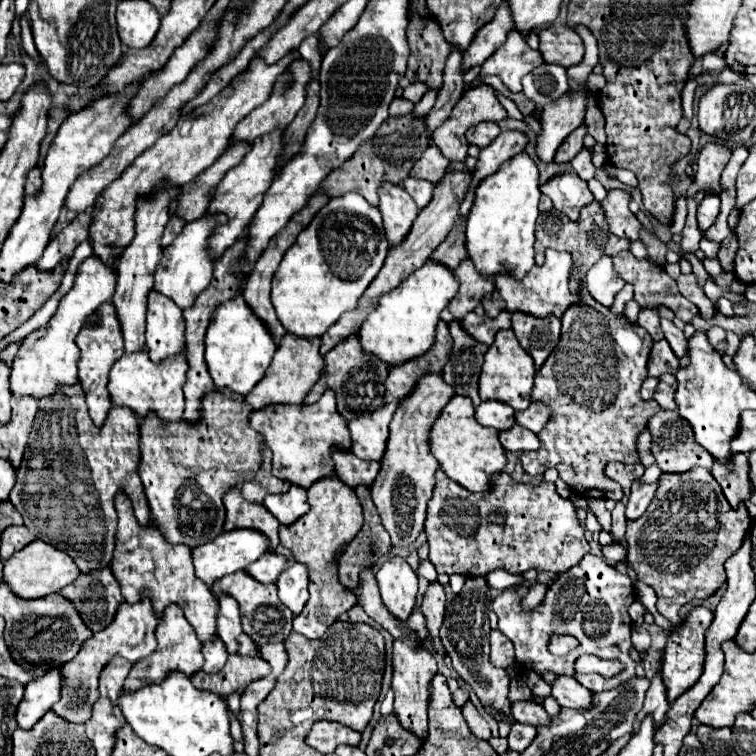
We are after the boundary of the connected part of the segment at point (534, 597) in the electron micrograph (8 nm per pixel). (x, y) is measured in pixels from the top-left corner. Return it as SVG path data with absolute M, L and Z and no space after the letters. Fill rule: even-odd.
M533 582L529 588L529 594L523 598L523 608L525 610L533 610L545 596L548 586L545 582Z

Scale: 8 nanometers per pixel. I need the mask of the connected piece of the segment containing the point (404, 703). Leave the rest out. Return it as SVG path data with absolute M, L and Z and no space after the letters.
M413 638L395 640L393 644L393 692L395 692L395 714L399 724L413 732L421 742L427 740L427 698L429 698L429 682L437 674L435 656L419 646Z

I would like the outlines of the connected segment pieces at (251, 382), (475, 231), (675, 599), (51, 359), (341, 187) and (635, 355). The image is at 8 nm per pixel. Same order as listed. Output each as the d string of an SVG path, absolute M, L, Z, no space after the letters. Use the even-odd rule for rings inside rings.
M243 296L231 298L215 310L205 338L205 362L215 388L245 396L263 378L275 350L277 346L273 342L273 336L269 334L269 330L265 330L265 324L257 316L253 316Z
M525 152L501 164L499 172L485 178L475 190L475 202L467 218L467 252L477 272L495 278L497 274L521 280L533 268L535 222L539 216L539 180L537 164Z
M695 468L691 470L691 474L661 474L651 506L645 510L645 514L639 520L627 524L627 534L625 534L627 558L629 564L635 568L639 580L655 590L659 614L671 620L671 624L679 626L681 624L679 610L683 604L689 604L695 598L705 600L713 596L719 590L719 586L725 582L723 564L743 544L749 526L751 526L751 516L745 504L741 504L739 510L733 510L725 500L721 486L705 468Z
M89 256L77 272L75 286L63 296L55 316L47 326L31 332L19 352L15 354L13 372L11 372L11 394L13 396L33 396L35 400L55 394L61 386L77 384L77 358L79 348L75 344L75 336L83 328L83 322L89 314L93 314L101 304L109 302L115 292L117 276L115 270L105 266L97 256Z
M413 114L401 116L401 118L389 118L385 124L381 124L381 128L377 130L373 140L361 144L361 148L357 148L357 152L353 154L353 158L349 162L345 162L341 168L331 172L321 182L321 192L325 192L325 196L329 196L329 198L337 198L347 192L357 192L369 204L377 206L379 204L377 188L383 182L399 184L401 180L405 180L405 176L409 176L409 170L413 168L413 164L421 158L421 152L425 152L425 148L429 146L429 142L431 142L429 138L431 136L427 136L427 132L425 132L423 118L415 120Z
M583 290L579 298L581 302L563 314L561 340L535 376L531 396L535 402L547 404L553 410L553 414L545 428L537 434L541 440L541 448L537 452L521 454L521 464L523 470L531 476L543 476L547 468L557 468L559 478L565 480L567 486L581 498L603 498L603 500L611 498L619 502L623 498L623 490L617 482L605 476L605 466L611 460L637 464L639 462L637 436L647 428L649 418L661 410L655 400L645 402L639 396L639 388L647 378L647 360L653 340L643 328L631 326L625 316L615 316L609 308L597 304Z

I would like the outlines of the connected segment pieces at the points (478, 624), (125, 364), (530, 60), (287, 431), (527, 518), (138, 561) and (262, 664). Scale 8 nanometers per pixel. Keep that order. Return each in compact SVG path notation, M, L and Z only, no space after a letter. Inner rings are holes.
M467 578L461 594L457 594L445 610L445 620L441 626L441 642L451 658L455 672L475 690L477 698L481 700L483 708L491 712L495 720L507 720L515 724L511 716L511 700L507 698L511 676L507 670L495 668L489 664L489 604L491 604L491 590L485 578Z
M135 352L135 354L123 354L115 366L109 372L109 396L113 406L125 406L133 410L139 418L145 418L149 412L153 412L161 422L171 424L183 418L183 384L187 378L187 360L181 352L179 356L173 356L171 360L165 360L165 364L153 364L147 356L147 352Z
M511 30L505 44L497 48L489 60L481 66L479 76L497 74L509 92L521 92L521 78L533 68L543 64L541 52L531 50L517 30Z
M325 392L319 402L311 406L269 406L251 414L251 428L265 436L265 444L273 452L273 476L289 480L301 488L309 488L315 480L335 474L331 450L351 450L347 422L335 408L335 394ZM307 408L307 410L305 410Z
M437 470L437 486L433 490L433 498L429 500L425 534L429 542L429 560L439 574L463 574L463 576L485 576L495 568L505 568L511 574L523 574L529 568L541 568L555 574L567 572L589 552L589 544L583 536L583 528L579 526L577 510L571 500L565 500L557 494L555 484L545 482L543 478L533 478L531 482L515 482L509 474L501 472L497 476L497 484L493 492L473 494L465 490L461 484L453 482L445 476L443 470ZM491 510L501 512L501 520L497 526L487 522L487 514Z
M121 492L115 498L115 508L119 514L119 526L111 570L121 586L125 600L139 602L143 598L143 592L149 590L149 600L153 604L157 618L163 616L163 608L167 608L169 604L179 604L201 644L213 640L217 636L217 600L211 594L209 586L195 576L191 550L183 544L179 546L169 544L155 524L139 526L139 522L133 516L131 500Z
M231 654L225 668L219 674L195 674L191 678L195 688L209 690L221 698L229 694L245 692L253 680L269 676L271 666L261 656L239 656Z

